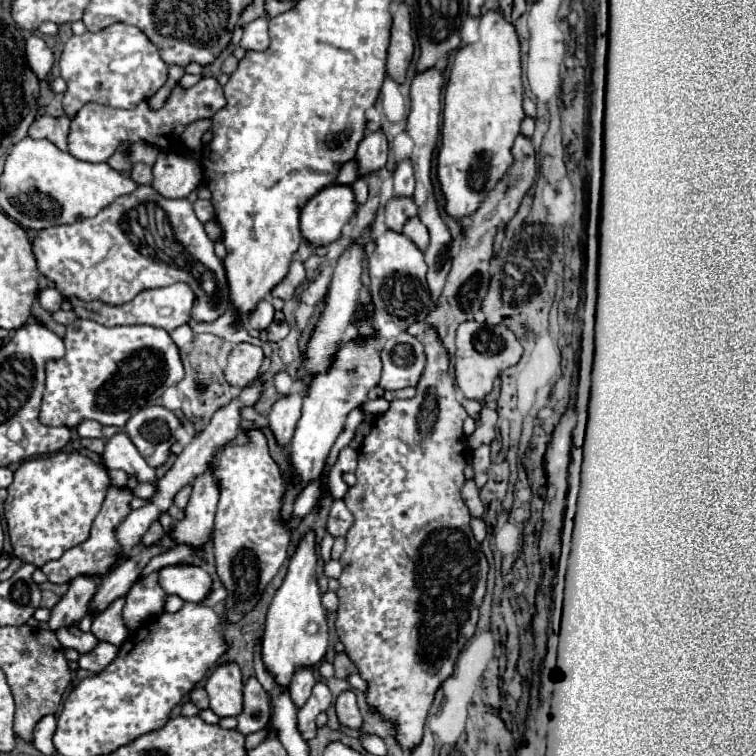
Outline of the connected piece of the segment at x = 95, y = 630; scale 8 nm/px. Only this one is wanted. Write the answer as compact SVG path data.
M115 601L115 605L111 605L111 609L107 609L107 613L101 613L99 617L93 619L91 633L99 641L113 643L115 647L119 647L125 641L129 631L127 631L127 627L123 623L121 609L123 609L123 601Z

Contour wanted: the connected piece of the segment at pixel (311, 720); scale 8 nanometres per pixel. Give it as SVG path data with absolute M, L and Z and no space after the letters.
M317 683L313 687L311 697L307 699L307 703L299 709L299 731L303 733L303 737L309 741L315 737L317 727L315 727L315 717L325 711L331 705L331 691L325 683Z

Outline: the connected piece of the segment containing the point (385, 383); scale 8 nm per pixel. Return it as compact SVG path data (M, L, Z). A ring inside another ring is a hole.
M399 333L397 337L389 339L381 351L381 363L383 363L383 369L381 369L381 381L379 385L387 391L397 391L397 389L405 389L405 387L415 387L423 369L425 369L425 355L423 355L423 345L419 343L417 337L411 337L409 333ZM397 343L407 343L413 347L413 355L415 355L415 361L411 365L395 365L391 361L391 351Z

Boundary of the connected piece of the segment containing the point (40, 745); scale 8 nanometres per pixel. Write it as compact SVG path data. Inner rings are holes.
M47 715L39 721L39 725L35 727L35 741L33 741L33 747L39 749L43 755L55 755L55 747L53 747L53 733L55 733L55 717L53 715Z

